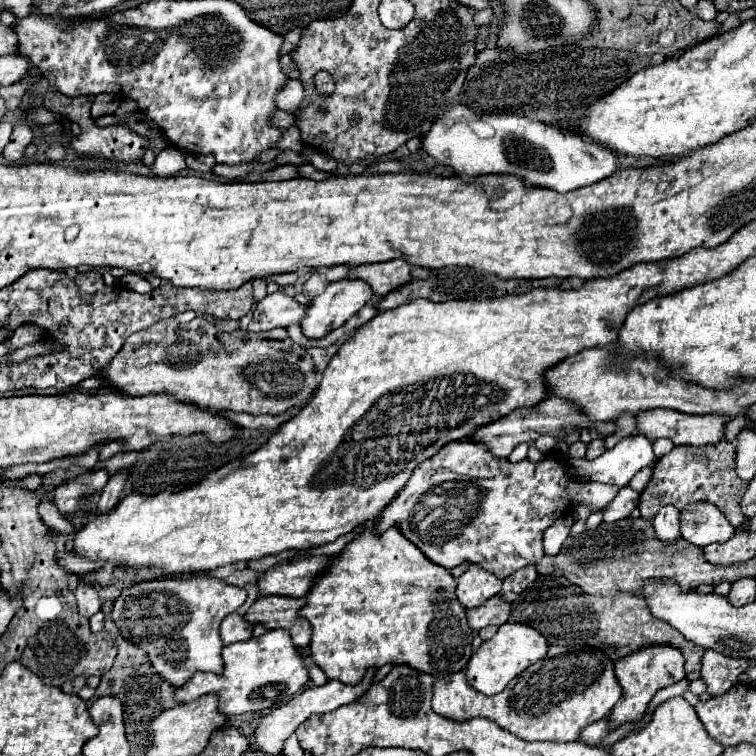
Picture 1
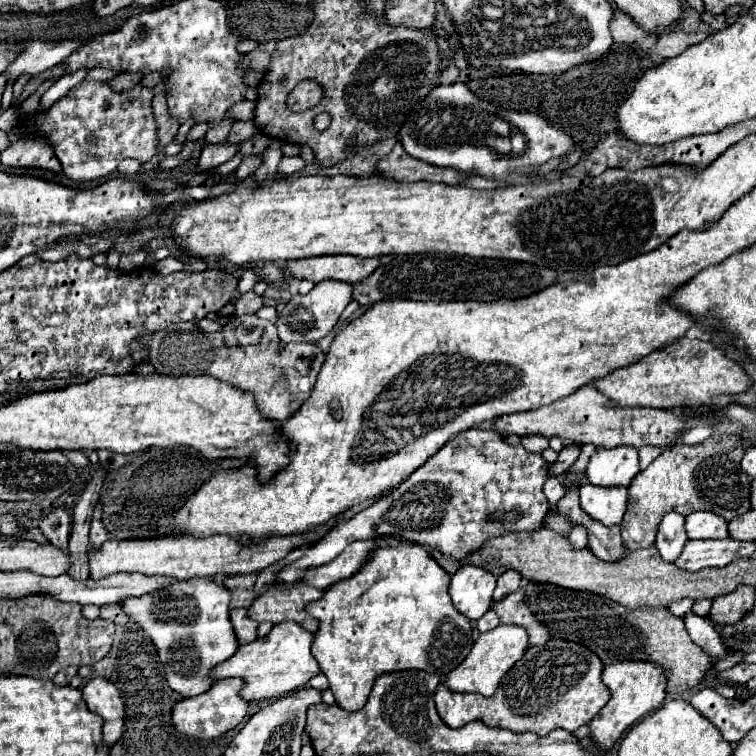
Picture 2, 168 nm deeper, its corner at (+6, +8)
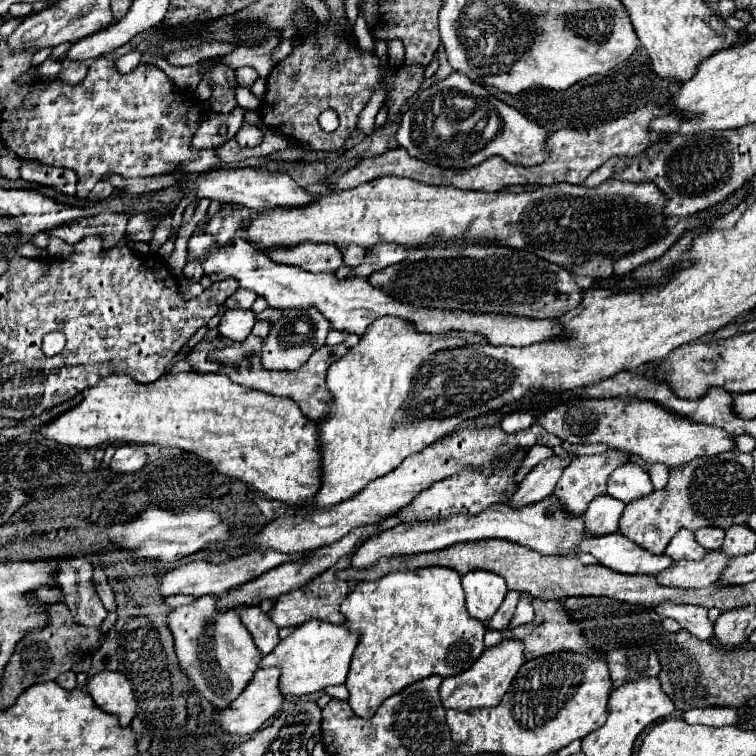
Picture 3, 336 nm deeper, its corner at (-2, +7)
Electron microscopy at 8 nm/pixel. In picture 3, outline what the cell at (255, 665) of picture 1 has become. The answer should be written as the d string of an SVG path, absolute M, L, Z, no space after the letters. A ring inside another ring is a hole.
M316 619L306 621L298 625L286 639L282 639L272 653L264 655L258 663L260 669L266 667L278 667L280 669L280 681L278 689L284 697L296 697L296 695L310 695L316 691L322 691L330 685L340 685L346 681L350 657L354 653L358 637L346 629L346 625L332 625L332 623L320 623Z

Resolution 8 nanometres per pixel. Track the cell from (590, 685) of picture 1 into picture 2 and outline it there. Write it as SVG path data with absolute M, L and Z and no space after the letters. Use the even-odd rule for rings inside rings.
M552 638L544 646L528 648L502 678L492 698L484 698L482 694L456 694L440 684L436 690L436 708L442 722L450 728L480 720L486 726L506 728L516 734L534 732L548 736L554 728L574 732L582 724L588 724L610 700L610 692L600 678L602 670L604 664L592 650Z

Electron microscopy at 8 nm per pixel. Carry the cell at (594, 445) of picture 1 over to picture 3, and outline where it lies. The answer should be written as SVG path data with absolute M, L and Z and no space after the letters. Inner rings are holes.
M556 455L540 461L520 483L520 489L516 489L516 497L512 497L510 505L524 507L548 497L554 491L558 479L562 477L562 471L568 467L570 461L572 457L556 457Z

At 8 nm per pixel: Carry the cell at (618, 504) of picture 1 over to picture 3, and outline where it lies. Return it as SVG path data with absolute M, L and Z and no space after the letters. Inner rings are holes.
M598 495L596 499L590 501L586 509L586 533L588 535L604 535L604 533L614 533L618 531L618 523L622 517L626 503L616 501L610 495Z

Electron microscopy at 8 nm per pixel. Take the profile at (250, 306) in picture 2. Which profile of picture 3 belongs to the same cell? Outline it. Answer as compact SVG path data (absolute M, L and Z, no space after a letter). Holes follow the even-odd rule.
M238 289L228 301L226 301L226 307L228 309L250 309L256 301L256 293L248 291L248 289Z

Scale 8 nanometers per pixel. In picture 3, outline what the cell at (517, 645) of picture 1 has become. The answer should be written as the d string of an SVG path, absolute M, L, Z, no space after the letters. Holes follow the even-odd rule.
M502 639L498 645L484 649L484 653L476 659L476 663L468 671L442 681L440 685L442 705L446 709L458 709L458 711L468 711L474 707L496 707L502 701L502 695L508 691L512 679L516 677L524 661L526 661L524 641Z

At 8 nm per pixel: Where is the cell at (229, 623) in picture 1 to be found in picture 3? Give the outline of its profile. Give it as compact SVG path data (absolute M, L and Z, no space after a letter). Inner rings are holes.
M246 607L240 615L244 627L252 633L254 643L262 655L270 653L278 645L278 627L270 621L270 617L260 607Z

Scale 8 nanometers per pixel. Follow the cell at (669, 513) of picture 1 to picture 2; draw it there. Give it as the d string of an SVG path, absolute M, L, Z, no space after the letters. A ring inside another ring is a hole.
M676 512L664 514L660 528L658 528L656 542L654 542L662 560L674 562L680 556L686 540L688 540L688 536L686 536L686 530L684 530L684 516L680 516Z

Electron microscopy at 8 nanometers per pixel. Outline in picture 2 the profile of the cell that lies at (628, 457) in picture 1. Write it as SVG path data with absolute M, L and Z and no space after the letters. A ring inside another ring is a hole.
M598 448L590 458L586 476L594 486L624 486L628 488L634 476L640 472L638 468L638 450L636 448Z

